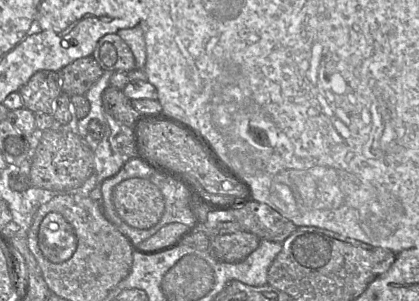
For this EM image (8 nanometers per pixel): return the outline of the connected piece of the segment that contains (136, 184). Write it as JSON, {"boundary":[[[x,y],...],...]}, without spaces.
{"boundary":[[[129,178],[119,183],[113,192],[113,203],[121,219],[136,229],[152,228],[165,211],[160,189],[145,178]]]}

